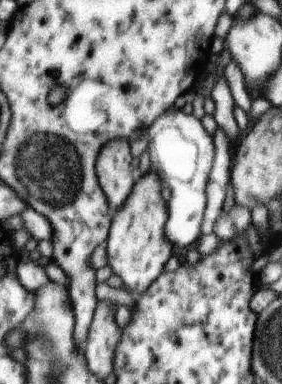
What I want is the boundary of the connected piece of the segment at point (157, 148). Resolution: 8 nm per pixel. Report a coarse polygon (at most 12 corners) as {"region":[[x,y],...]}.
{"region":[[180,106],[146,129],[150,169],[171,192],[165,235],[199,238],[213,142]]}

